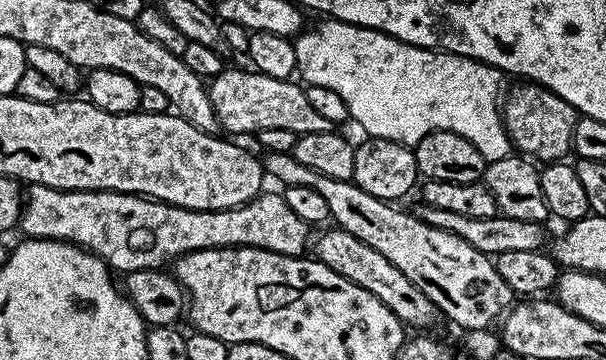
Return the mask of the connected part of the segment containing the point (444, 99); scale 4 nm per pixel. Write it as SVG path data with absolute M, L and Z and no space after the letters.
M330 17L319 22L323 23L316 27L308 26L294 40L298 74L303 74L304 84L321 85L338 93L341 101L345 101L348 116L356 119L370 138L397 141L414 148L421 137L429 133L452 131L474 145L487 164L496 163L512 154L513 144L503 128L501 91L499 95L501 72L496 67L464 55L452 55L449 51L415 47L383 31L374 31L372 27L358 27Z

